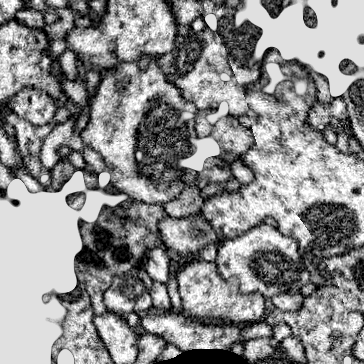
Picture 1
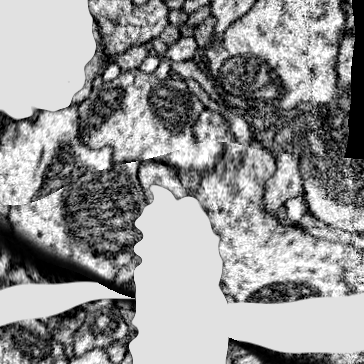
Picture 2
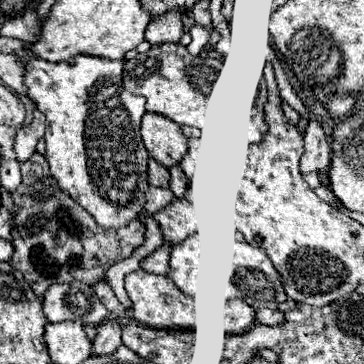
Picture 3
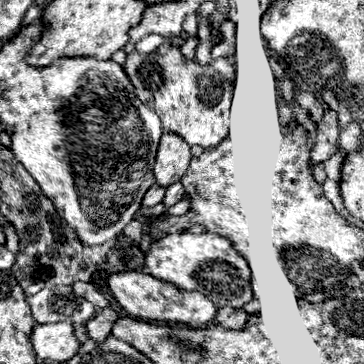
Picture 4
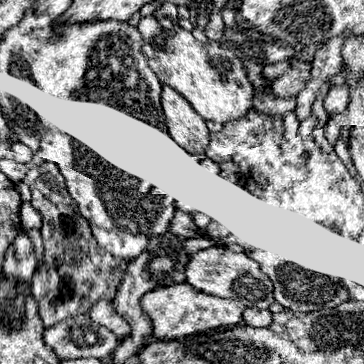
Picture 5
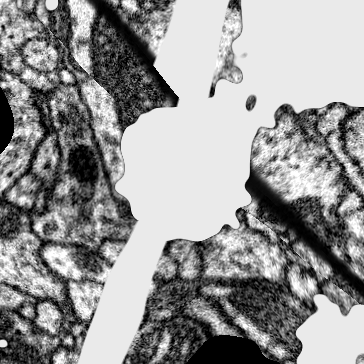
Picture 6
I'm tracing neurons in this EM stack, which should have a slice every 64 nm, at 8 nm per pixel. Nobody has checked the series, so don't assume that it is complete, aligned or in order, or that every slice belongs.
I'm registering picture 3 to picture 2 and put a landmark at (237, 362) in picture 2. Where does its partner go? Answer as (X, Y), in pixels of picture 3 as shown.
(259, 316)

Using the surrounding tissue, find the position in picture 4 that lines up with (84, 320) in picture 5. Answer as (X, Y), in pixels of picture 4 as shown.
(62, 290)

